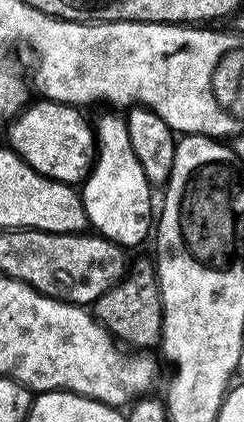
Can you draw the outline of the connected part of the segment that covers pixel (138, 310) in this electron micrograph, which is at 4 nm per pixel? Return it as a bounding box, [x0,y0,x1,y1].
[93,259,163,350]

